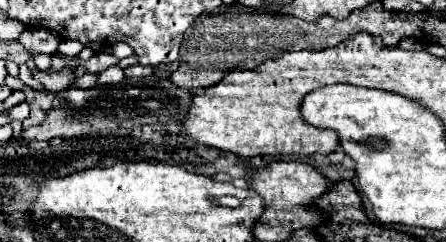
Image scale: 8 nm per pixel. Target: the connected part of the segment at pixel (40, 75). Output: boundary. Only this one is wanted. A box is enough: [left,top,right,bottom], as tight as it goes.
[32,66,74,92]

